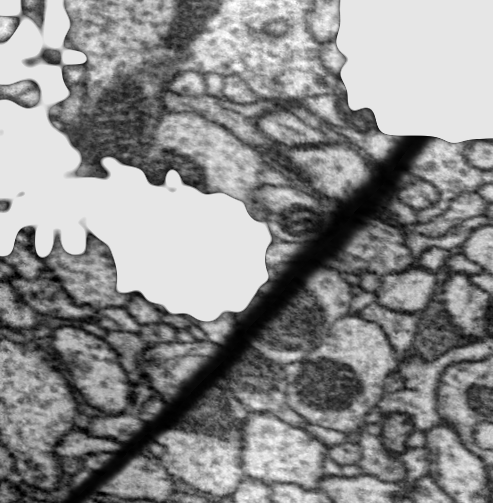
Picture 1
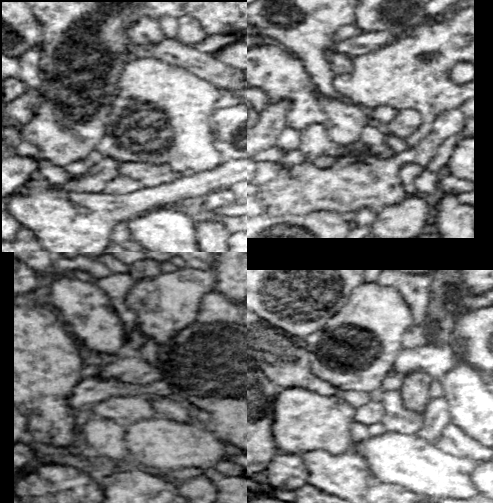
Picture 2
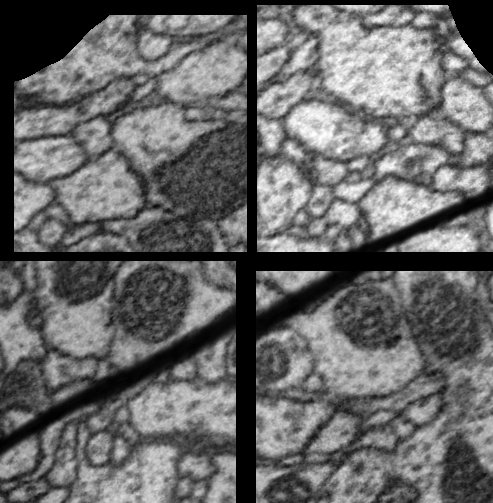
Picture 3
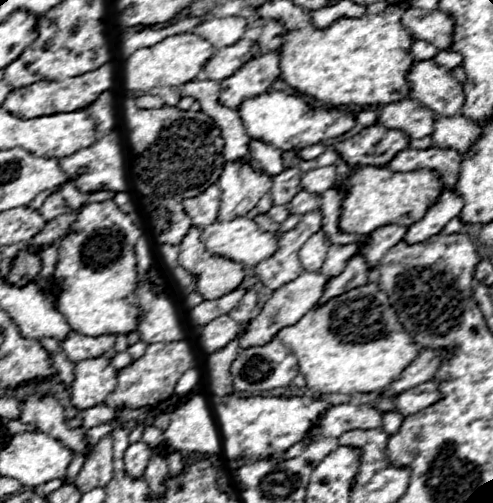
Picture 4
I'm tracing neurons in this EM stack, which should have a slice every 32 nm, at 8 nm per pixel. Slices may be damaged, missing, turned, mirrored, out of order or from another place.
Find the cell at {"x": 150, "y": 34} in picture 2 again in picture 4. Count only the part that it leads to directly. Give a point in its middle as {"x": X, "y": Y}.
{"x": 416, "y": 399}

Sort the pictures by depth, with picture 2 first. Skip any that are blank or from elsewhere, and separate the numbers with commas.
2, 1, 3, 4

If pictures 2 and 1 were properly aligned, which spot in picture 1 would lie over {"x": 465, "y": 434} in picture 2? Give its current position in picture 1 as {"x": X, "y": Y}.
{"x": 441, "y": 490}

